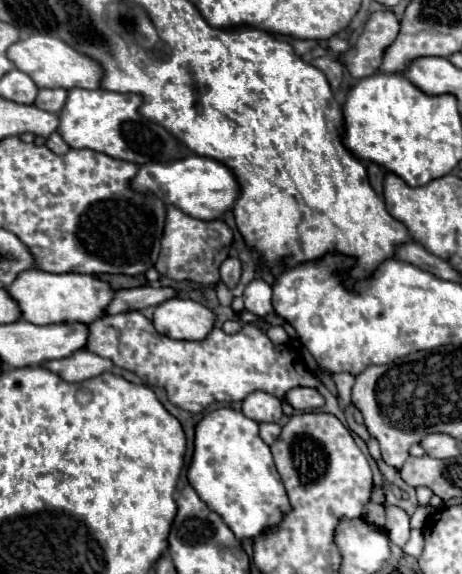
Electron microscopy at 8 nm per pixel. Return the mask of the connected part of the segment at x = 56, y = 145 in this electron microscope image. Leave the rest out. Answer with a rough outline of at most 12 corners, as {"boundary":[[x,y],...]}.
{"boundary":[[53,132],[45,144],[55,154],[67,154],[67,142]]}

